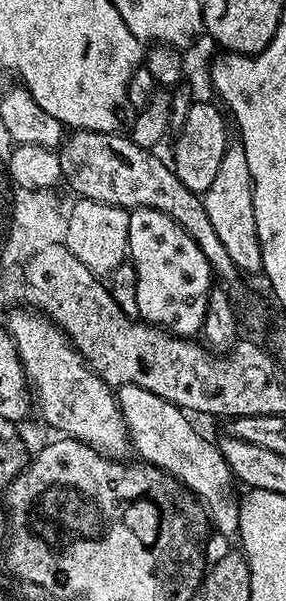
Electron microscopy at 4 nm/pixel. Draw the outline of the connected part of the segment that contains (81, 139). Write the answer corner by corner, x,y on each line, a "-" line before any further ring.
72,131
64,139
57,153
61,162
61,170
63,171
62,179
65,181
65,184
67,180
68,186
75,191
74,195
76,197
92,199
93,202
105,203
109,206
128,210
132,208
152,208
153,210
161,210
161,214
169,214
169,218
173,218
173,222
177,222
181,226
181,230
185,230
185,234
189,234
189,238
193,238
193,242
197,242
197,250
201,250
201,254
205,254
214,279
222,284
223,289
227,291
227,296
231,299
232,304
235,305
235,311
240,321
246,327
248,324
255,332
261,331
266,326
267,308
251,293
250,286
245,282
247,280
241,275
241,271
234,264
233,259
229,258
224,243
221,242
220,236
217,235
216,229
206,213
202,195
189,190
185,186
185,182
181,182
177,178
174,167
168,161
166,164
161,157
155,156
159,154
137,146
131,140
130,135
118,132

